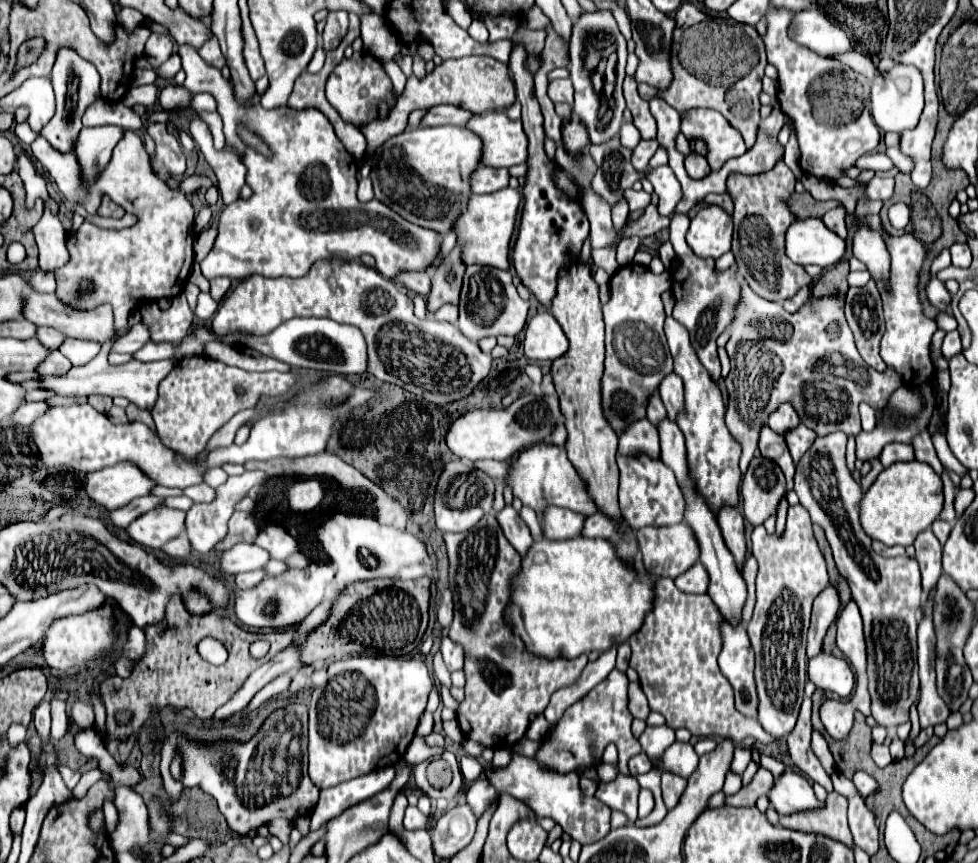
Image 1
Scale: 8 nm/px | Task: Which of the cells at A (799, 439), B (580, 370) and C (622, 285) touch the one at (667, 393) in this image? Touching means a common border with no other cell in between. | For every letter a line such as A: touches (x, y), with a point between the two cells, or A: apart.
A: apart
B: apart
C: touches (662, 381)

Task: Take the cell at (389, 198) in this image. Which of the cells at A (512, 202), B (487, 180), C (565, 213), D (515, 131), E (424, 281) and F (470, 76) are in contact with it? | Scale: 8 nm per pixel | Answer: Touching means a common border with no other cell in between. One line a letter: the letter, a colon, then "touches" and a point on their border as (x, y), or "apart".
A: touches (462, 213)
B: touches (470, 179)
C: apart
D: touches (480, 138)
E: apart
F: touches (382, 145)

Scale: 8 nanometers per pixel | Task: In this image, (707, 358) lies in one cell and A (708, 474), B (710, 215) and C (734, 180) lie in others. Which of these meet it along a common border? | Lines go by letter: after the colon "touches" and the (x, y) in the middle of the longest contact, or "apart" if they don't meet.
A: touches (694, 348)
B: touches (690, 246)
C: touches (737, 274)

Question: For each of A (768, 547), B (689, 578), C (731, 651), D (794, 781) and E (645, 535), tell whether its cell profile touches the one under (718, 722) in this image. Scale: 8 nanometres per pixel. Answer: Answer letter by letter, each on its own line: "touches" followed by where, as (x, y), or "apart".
A: touches (765, 730)
B: touches (686, 592)
C: touches (727, 680)
D: apart
E: touches (666, 577)

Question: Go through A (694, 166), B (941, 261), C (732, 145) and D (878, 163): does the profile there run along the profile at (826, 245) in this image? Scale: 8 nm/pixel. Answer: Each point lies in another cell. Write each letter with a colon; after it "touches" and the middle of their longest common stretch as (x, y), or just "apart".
A: apart
B: apart
C: apart
D: apart

